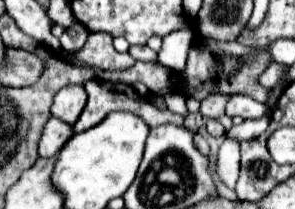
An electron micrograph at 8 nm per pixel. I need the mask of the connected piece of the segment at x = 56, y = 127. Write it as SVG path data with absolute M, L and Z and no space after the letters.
M50 118L48 126L44 126L44 134L40 138L40 156L56 156L62 146L72 138L74 130L70 124L58 120L58 118Z

